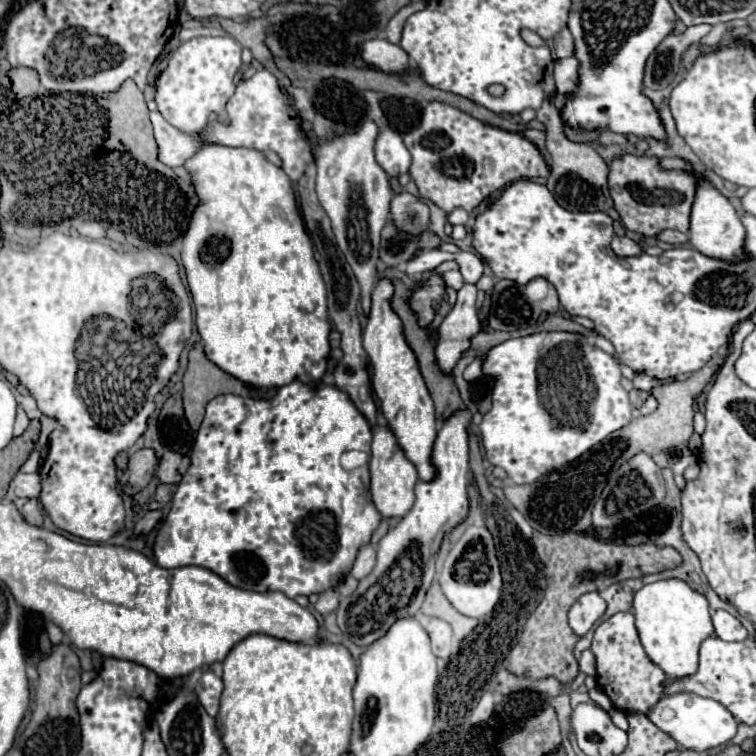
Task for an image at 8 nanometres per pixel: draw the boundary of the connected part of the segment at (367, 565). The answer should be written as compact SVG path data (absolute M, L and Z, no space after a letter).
M363 544L357 552L355 564L351 568L351 576L357 580L363 580L375 566L375 548L371 544Z

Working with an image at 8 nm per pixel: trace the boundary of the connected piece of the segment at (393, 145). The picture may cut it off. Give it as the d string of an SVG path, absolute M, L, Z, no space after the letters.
M393 128L379 130L377 140L375 140L375 160L389 176L399 176L409 170L411 156L399 132L395 132Z

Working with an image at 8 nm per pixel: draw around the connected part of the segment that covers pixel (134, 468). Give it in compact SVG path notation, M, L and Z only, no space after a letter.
M141 448L133 456L129 456L129 466L121 478L123 492L133 496L139 490L143 490L153 478L155 466L157 466L157 456L153 448Z

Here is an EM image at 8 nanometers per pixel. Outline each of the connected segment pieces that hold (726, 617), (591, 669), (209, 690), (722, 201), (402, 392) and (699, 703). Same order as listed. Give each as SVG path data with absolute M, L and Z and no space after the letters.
M717 610L713 614L713 626L715 626L715 634L721 640L739 642L739 640L745 640L747 638L745 626L733 614L729 614L727 610Z
M583 650L579 658L579 668L585 670L587 674L595 674L595 656L591 650Z
M205 670L195 684L195 692L197 692L197 698L201 700L201 706L205 708L205 712L209 712L209 716L215 718L219 712L219 696L223 692L221 678L215 676L211 670Z
M703 180L697 188L697 196L695 196L693 210L691 210L689 242L695 250L699 250L701 254L715 258L715 260L725 260L725 262L737 264L737 260L749 258L749 254L743 250L745 248L745 228L743 228L735 208L709 180Z
M379 278L371 294L371 312L367 326L363 330L363 348L367 350L373 366L373 390L381 400L381 410L387 420L387 426L397 436L407 458L417 466L421 480L431 480L435 476L435 466L431 464L431 450L437 436L435 428L435 408L425 386L425 380L419 372L417 358L409 348L401 318L391 308L393 282L389 278Z
M682 691L670 694L665 693L665 698L661 698L661 700L659 700L659 702L657 702L655 706L653 706L653 710L649 712L649 720L651 720L651 722L653 722L655 726L659 726L659 728L661 728L663 732L667 732L667 734L669 734L671 738L675 738L675 740L677 740L677 744L679 744L679 746L683 746L685 750L699 750L699 752L701 752L701 750L709 750L709 748L715 748L715 746L725 746L725 744L729 743L733 744L731 740L733 740L733 738L737 736L736 734L737 732L739 732L739 724L745 724L738 723L737 720L733 718L733 714L731 714L731 712L729 712L729 710L727 710L727 708L725 708L723 704L719 704L717 700L709 700L709 698L703 698L703 696L697 696L697 694L691 694L691 692L682 692Z

